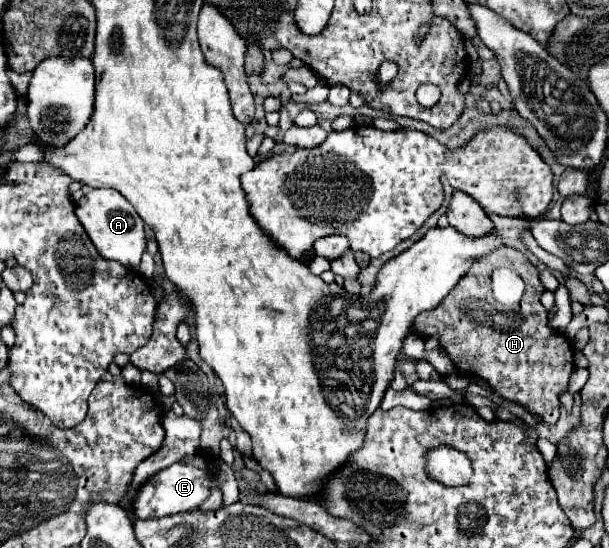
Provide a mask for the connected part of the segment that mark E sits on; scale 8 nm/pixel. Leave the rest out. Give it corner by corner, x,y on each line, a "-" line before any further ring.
176,463
170,465
168,469
162,469
140,489
140,497
136,497
136,517
138,519
154,519
154,517
166,517
174,513
184,513
184,511
194,511
204,503
210,495
210,477
204,469
198,469
190,463

